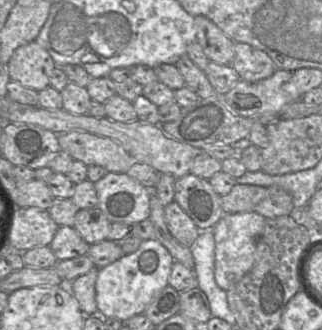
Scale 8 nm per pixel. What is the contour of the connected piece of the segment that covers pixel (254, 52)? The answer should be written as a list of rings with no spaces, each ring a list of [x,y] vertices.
[[[240,42],[234,43],[234,58],[231,67],[240,79],[247,82],[257,82],[268,78],[276,70],[268,54]]]

